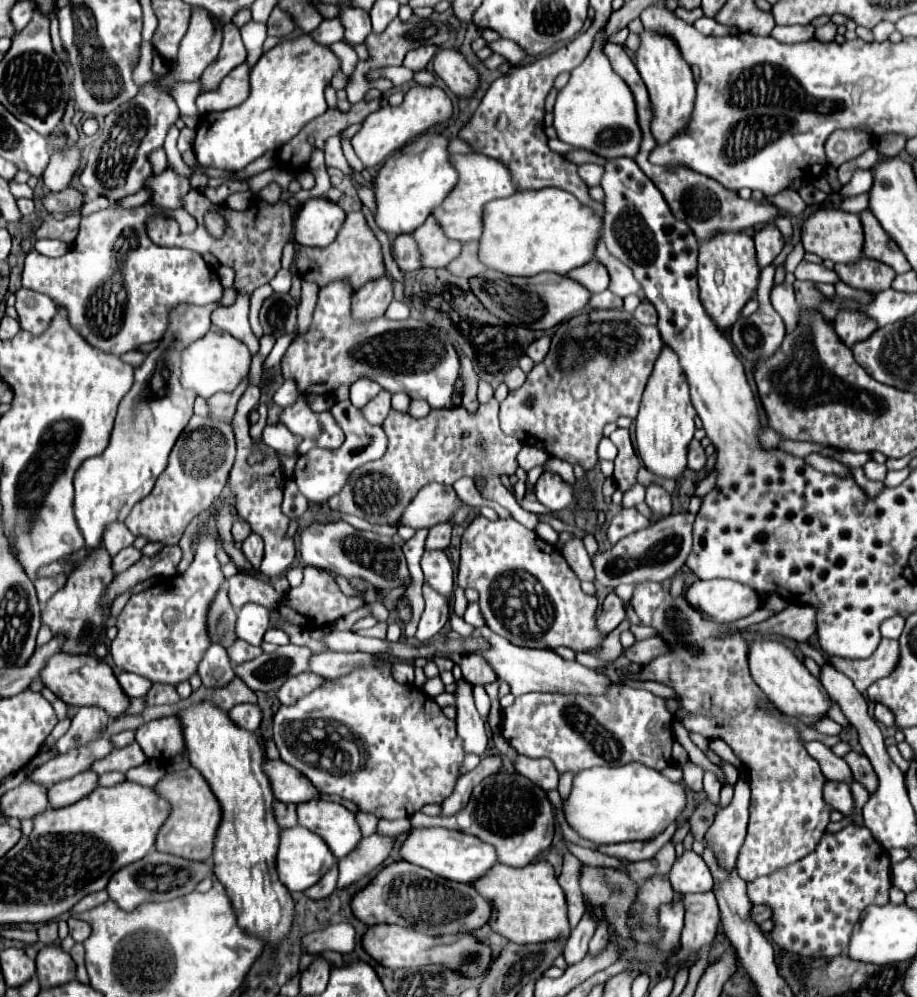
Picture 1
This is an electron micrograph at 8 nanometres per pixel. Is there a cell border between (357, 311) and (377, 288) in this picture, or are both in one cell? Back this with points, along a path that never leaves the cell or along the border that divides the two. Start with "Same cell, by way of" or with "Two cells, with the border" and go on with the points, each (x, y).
Same cell, by way of (365, 306)

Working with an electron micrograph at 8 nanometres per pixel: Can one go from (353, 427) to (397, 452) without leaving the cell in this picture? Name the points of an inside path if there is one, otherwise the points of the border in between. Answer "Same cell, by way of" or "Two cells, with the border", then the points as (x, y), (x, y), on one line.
Two cells, with the border (326, 503), (330, 497), (337, 495), (343, 489), (352, 471), (384, 456), (387, 449), (387, 437), (382, 426)

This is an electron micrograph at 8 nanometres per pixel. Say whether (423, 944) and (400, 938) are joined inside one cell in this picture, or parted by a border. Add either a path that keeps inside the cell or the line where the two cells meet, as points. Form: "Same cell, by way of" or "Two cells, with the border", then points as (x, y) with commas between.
Same cell, by way of (412, 937)

